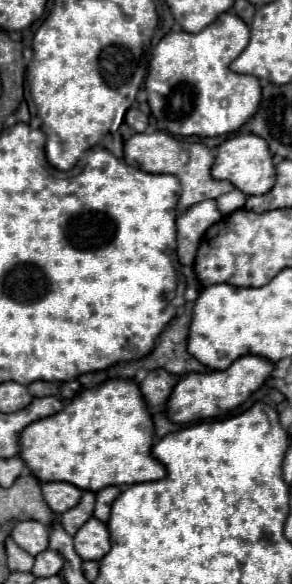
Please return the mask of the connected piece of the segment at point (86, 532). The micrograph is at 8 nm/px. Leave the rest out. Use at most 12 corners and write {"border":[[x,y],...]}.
{"border":[[92,517],[74,535],[84,561],[110,551],[108,527]]}

